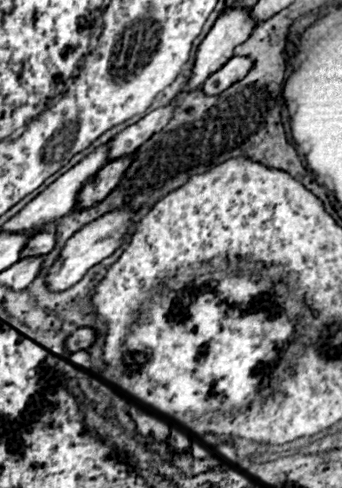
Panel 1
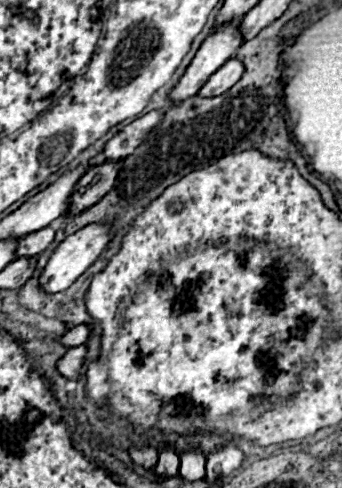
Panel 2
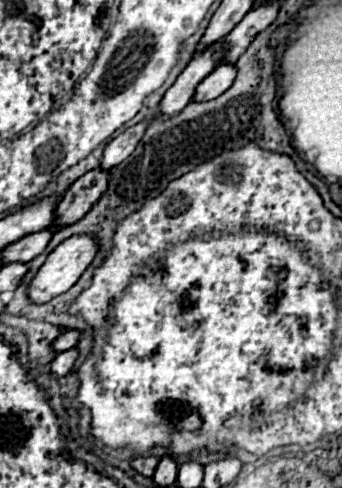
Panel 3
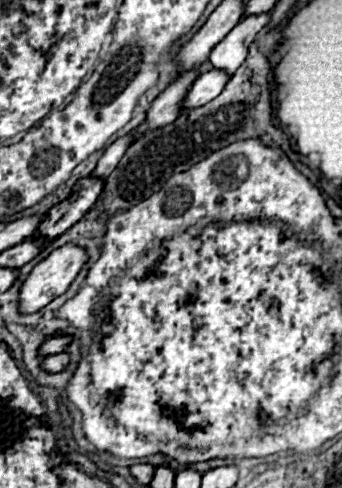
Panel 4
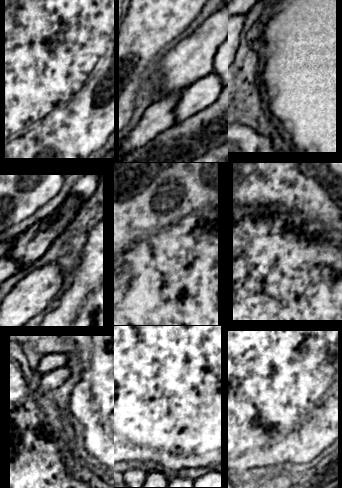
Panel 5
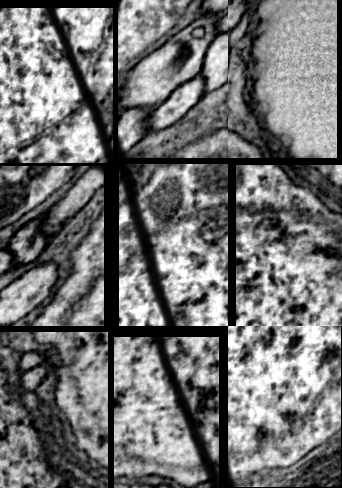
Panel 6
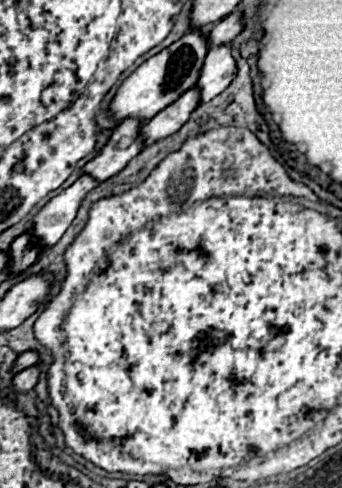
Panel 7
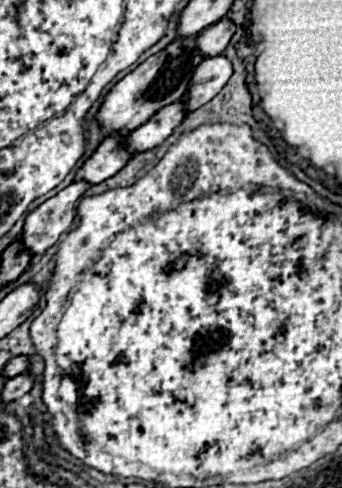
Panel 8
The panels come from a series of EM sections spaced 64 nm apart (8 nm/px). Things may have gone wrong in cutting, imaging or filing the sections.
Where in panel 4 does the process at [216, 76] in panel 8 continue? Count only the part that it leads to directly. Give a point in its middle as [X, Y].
[230, 55]

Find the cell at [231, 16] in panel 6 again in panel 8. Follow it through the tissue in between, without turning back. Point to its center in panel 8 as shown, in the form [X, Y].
[216, 39]

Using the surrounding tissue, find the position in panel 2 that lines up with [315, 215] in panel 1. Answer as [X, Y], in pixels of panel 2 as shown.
[318, 210]

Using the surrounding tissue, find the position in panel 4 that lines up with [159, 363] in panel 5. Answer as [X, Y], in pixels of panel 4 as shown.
[167, 365]

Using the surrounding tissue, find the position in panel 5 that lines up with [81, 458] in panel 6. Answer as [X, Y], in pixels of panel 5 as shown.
[88, 465]

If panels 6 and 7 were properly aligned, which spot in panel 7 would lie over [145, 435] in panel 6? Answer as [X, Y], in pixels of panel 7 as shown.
[144, 428]

